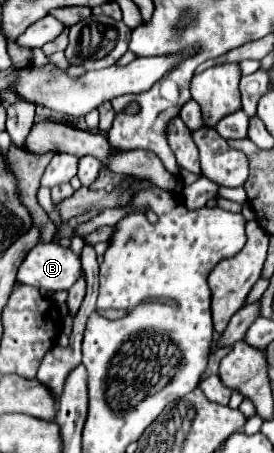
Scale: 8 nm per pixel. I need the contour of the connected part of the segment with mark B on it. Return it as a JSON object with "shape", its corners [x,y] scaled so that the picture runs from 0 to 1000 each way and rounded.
{"shape":[[[208,532],[128,541],[84,572],[62,620],[120,629],[135,638],[223,642],[252,638],[296,607],[296,576],[259,554],[223,545]]]}

